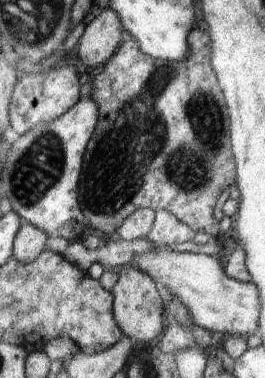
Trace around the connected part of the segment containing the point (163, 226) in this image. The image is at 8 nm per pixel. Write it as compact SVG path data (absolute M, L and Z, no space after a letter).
M165 210L155 211L154 224L146 240L154 241L158 246L187 242L195 238L196 232L187 224L177 220Z

